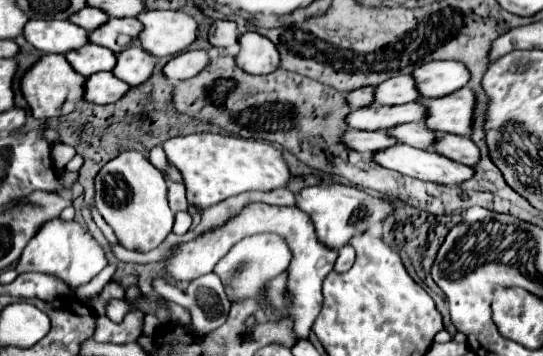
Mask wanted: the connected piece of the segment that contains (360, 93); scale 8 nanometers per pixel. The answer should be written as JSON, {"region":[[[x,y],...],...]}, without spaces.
{"region":[[[368,86],[366,88],[356,88],[356,90],[348,92],[344,98],[346,98],[346,102],[352,110],[368,106],[368,104],[372,104],[372,88],[368,88]]]}

